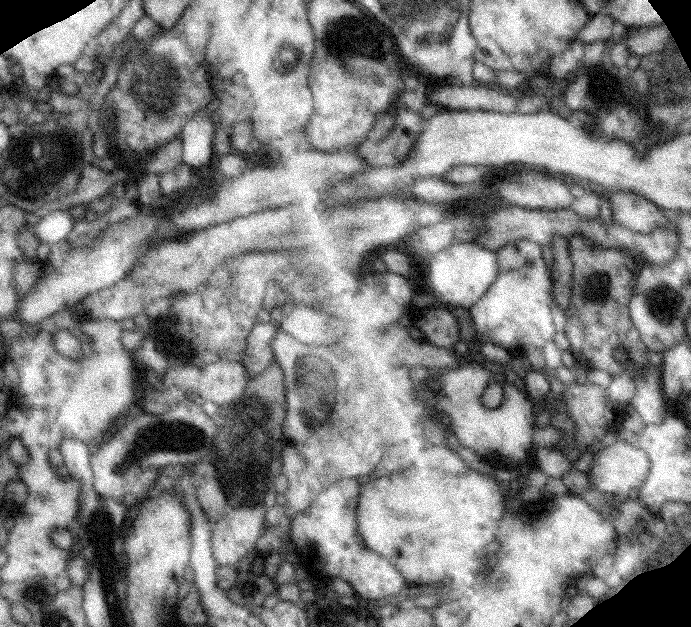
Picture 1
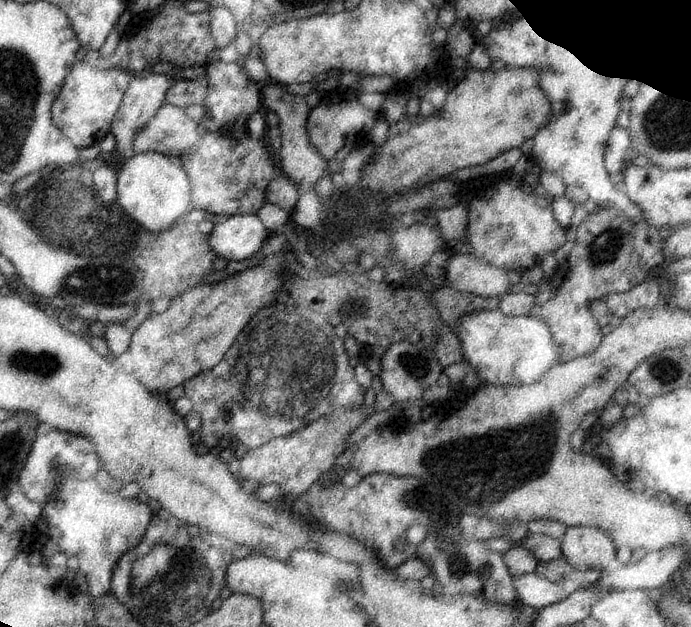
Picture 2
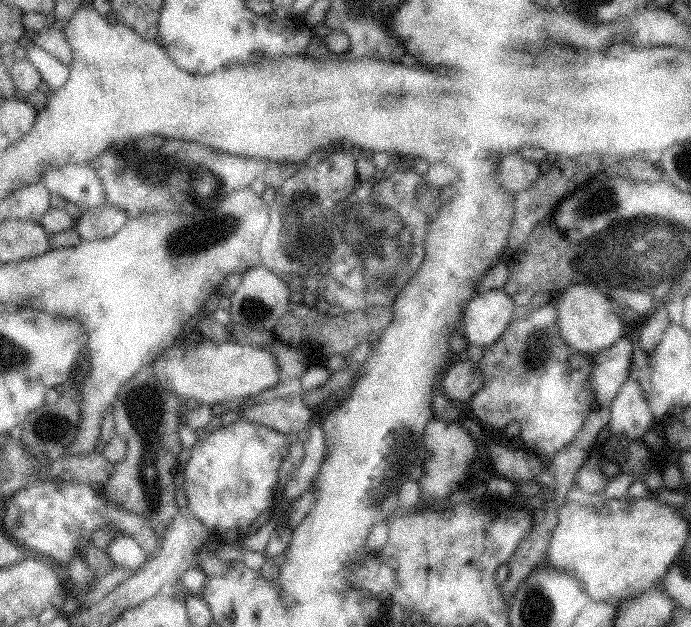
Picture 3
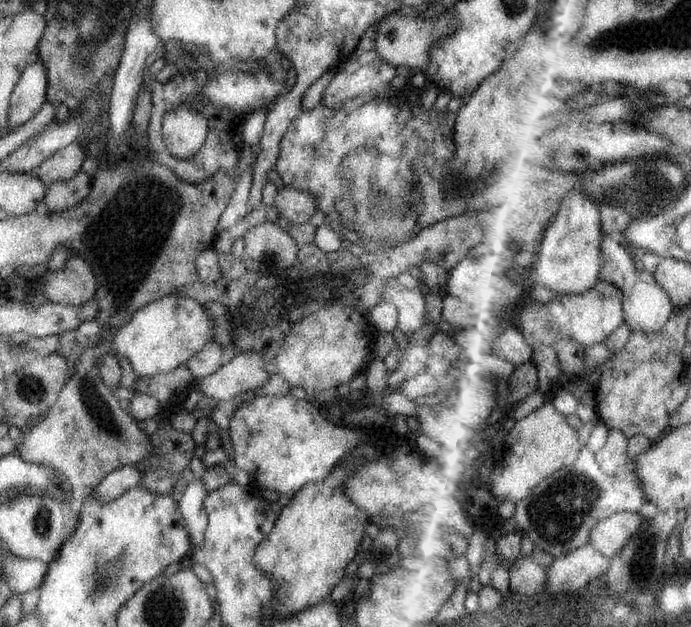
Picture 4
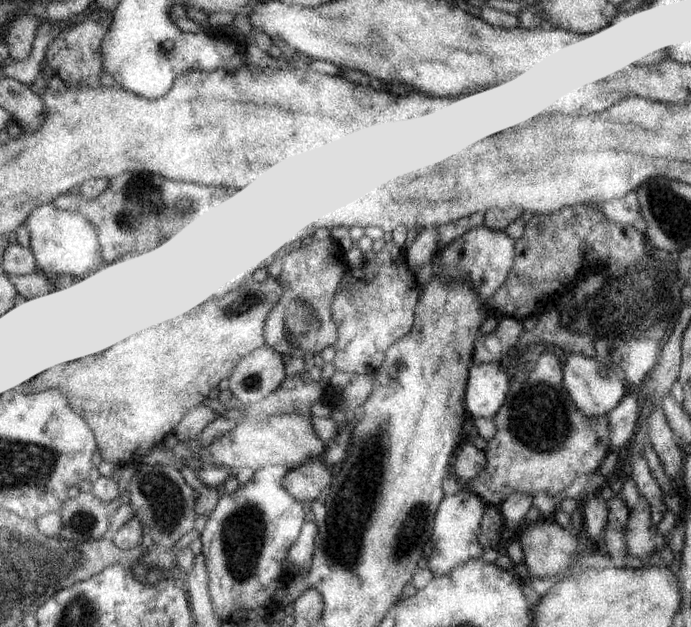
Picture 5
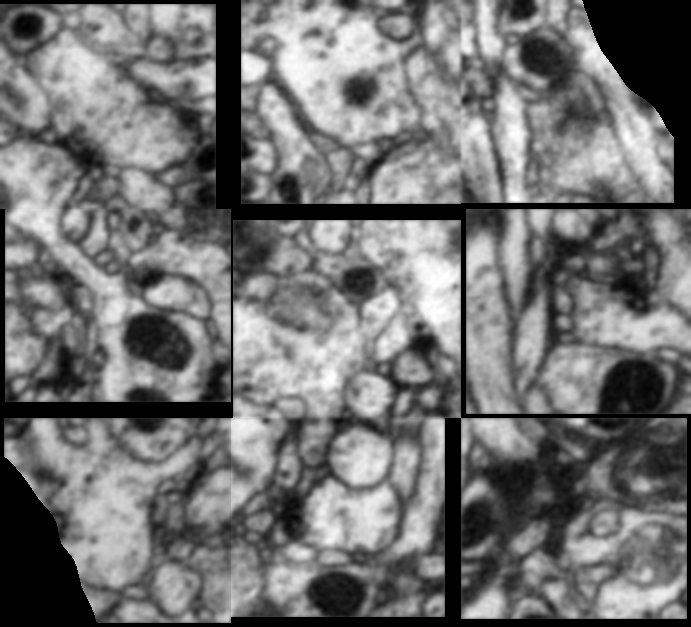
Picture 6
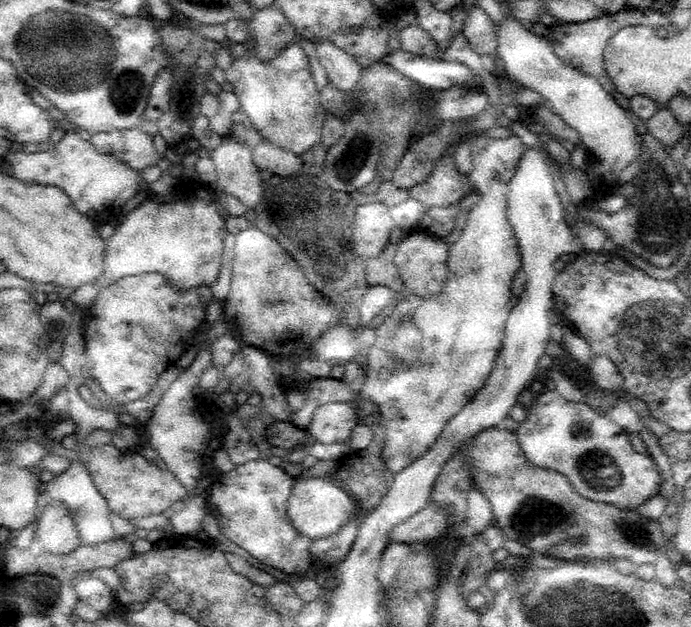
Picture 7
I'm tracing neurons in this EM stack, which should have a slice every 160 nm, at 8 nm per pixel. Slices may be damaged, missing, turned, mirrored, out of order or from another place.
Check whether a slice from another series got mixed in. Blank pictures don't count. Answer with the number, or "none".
none

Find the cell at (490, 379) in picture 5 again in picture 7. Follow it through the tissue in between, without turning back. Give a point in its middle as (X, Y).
(332, 423)

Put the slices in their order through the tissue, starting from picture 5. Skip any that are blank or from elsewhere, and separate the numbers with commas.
5, 3, 2, 4, 7, 1, 6

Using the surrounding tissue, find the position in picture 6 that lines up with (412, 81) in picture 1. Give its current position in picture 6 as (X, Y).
(581, 452)

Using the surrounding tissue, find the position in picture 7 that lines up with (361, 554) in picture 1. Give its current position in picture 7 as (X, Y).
(149, 249)

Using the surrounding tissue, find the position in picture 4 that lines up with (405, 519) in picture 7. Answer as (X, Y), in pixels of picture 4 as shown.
(558, 178)

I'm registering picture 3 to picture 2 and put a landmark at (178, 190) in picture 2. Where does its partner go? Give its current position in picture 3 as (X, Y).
(555, 329)

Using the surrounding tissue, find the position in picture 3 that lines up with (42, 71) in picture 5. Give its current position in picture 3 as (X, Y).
(99, 33)

